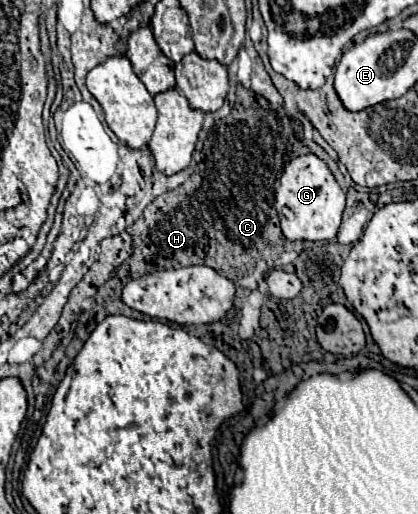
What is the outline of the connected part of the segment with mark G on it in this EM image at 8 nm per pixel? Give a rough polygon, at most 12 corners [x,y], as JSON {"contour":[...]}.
{"contour":[[324,160],[286,164],[276,210],[288,240],[334,240],[346,194]]}

